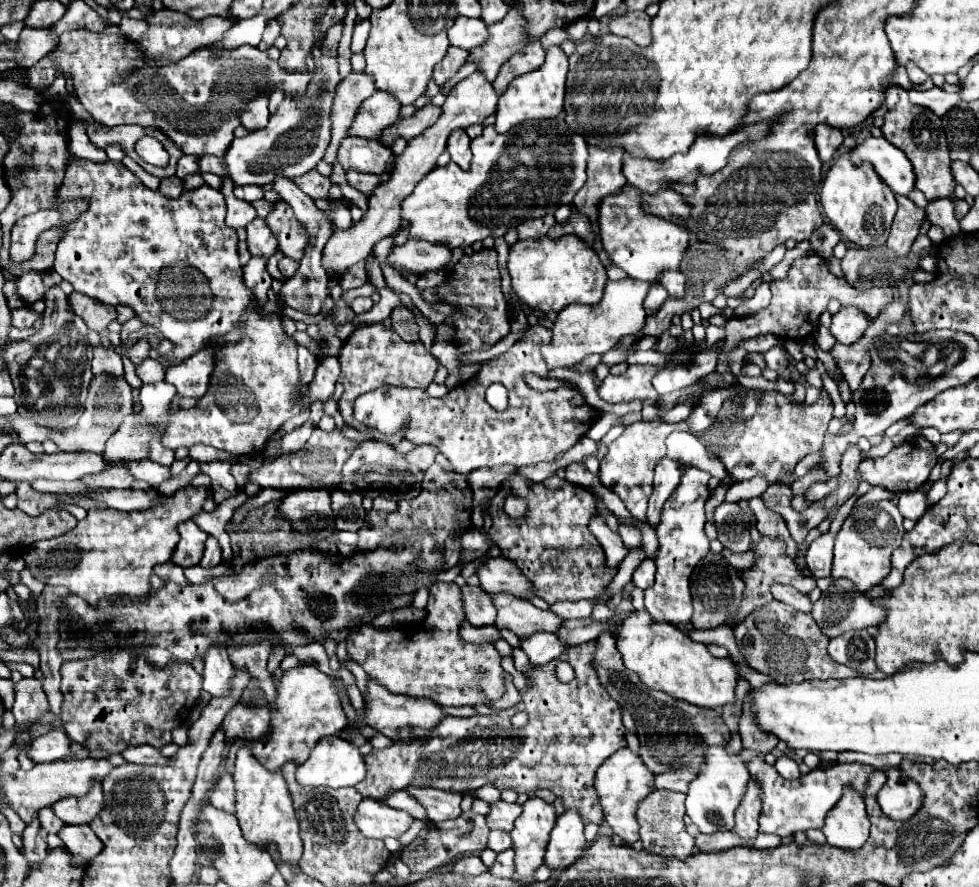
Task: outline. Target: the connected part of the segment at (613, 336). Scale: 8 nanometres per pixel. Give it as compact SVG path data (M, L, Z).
M632 278L608 280L604 296L596 306L572 304L572 306L566 306L562 312L558 312L558 318L554 320L554 328L552 328L552 334L554 334L552 342L550 342L550 346L544 346L544 350L542 350L548 368L574 366L588 354L608 352L612 346L616 346L620 342L622 336L640 332L644 328L644 320L646 320L642 302L644 302L648 290L656 282L658 280L636 284L636 280L632 280Z

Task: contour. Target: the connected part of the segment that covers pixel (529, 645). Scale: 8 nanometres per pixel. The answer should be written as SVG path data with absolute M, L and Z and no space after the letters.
M540 632L532 634L532 638L522 638L522 650L528 654L530 662L536 666L542 666L560 654L564 654L570 646L562 642L556 634L550 632Z

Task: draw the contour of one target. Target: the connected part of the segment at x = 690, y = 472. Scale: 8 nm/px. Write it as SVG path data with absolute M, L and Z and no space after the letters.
M678 460L682 478L674 494L668 498L662 510L662 520L656 528L658 534L658 554L656 554L656 584L646 590L646 610L658 622L666 620L676 626L684 626L692 618L692 596L690 596L690 574L694 566L708 554L708 538L704 532L704 502L708 498L708 480L710 474L698 470L690 464Z

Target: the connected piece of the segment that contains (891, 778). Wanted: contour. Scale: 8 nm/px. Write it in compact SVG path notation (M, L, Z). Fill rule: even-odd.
M884 768L882 772L888 776L886 784L876 794L876 802L880 804L882 812L892 820L912 818L922 800L918 784L908 778L900 768Z

